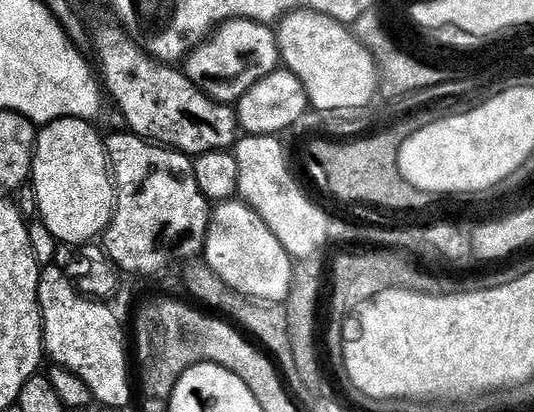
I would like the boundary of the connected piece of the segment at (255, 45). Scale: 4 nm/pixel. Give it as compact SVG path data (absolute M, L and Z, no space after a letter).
M238 19L220 26L205 44L184 58L183 72L214 101L236 103L248 89L255 87L255 83L278 72L281 64L281 48L277 45L276 32L260 21Z

